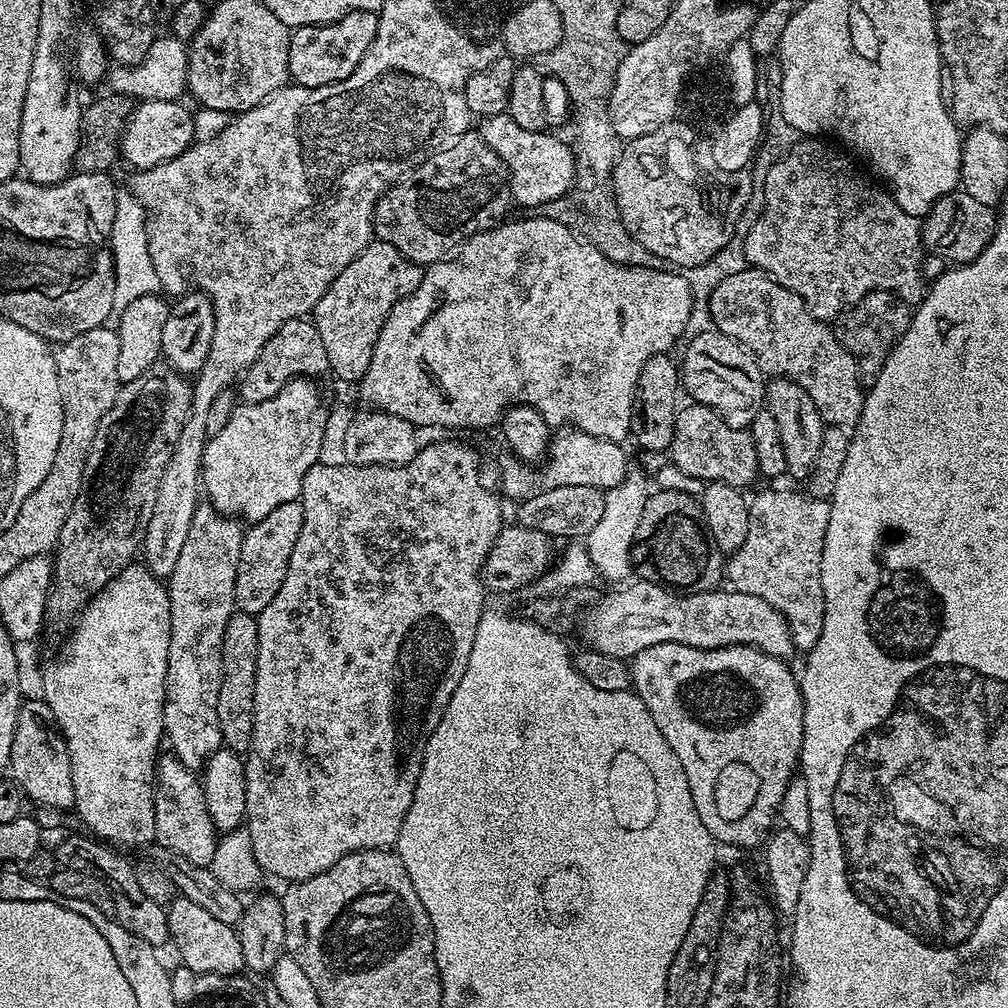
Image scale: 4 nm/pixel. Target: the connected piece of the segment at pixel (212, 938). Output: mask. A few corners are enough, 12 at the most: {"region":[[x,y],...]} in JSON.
{"region":[[198,902],[167,905],[179,963],[202,974],[245,971],[240,933]]}

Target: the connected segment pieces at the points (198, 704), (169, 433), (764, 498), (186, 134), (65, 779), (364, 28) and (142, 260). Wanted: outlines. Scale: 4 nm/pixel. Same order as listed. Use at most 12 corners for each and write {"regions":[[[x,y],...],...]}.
{"regions":[[[197,503],[167,577],[164,736],[203,769],[246,528]],[[121,384],[54,549],[71,625],[141,551],[192,385]],[[768,488],[727,557],[807,654],[822,638],[830,503]],[[142,100],[120,138],[133,169],[153,168],[194,143],[180,100]],[[25,699],[10,776],[41,808],[72,810],[70,750],[50,706]],[[378,15],[295,29],[289,77],[317,88],[354,74]],[[116,193],[113,313],[161,291],[144,207]]]}

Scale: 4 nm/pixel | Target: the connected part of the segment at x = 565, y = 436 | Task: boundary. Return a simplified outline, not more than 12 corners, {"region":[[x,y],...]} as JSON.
{"region":[[575,430],[551,437],[539,466],[501,462],[513,502],[554,486],[603,489],[630,467],[620,444]]}

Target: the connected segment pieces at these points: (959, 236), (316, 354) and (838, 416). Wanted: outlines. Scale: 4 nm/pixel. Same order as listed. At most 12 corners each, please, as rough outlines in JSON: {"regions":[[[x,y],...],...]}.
{"regions":[[[947,192],[921,241],[953,265],[976,260],[996,232],[993,205]],[[308,318],[269,338],[239,377],[239,399],[274,398],[297,378],[328,371]],[[744,266],[707,301],[715,331],[855,425],[856,360],[802,297]]]}

